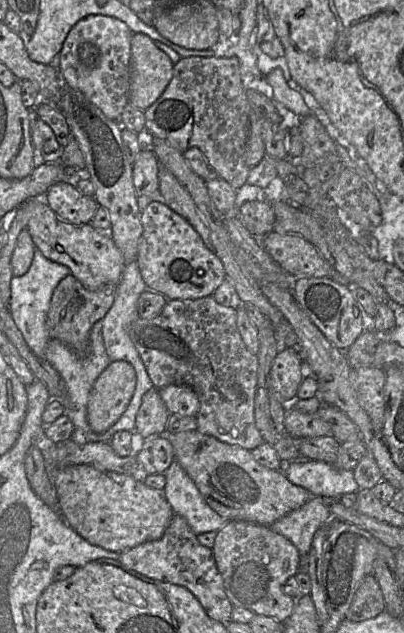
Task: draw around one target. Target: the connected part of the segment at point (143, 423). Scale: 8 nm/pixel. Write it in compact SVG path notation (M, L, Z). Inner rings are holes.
M152 387L143 395L135 418L134 433L139 434L143 439L165 434L170 414L160 397L158 389Z

